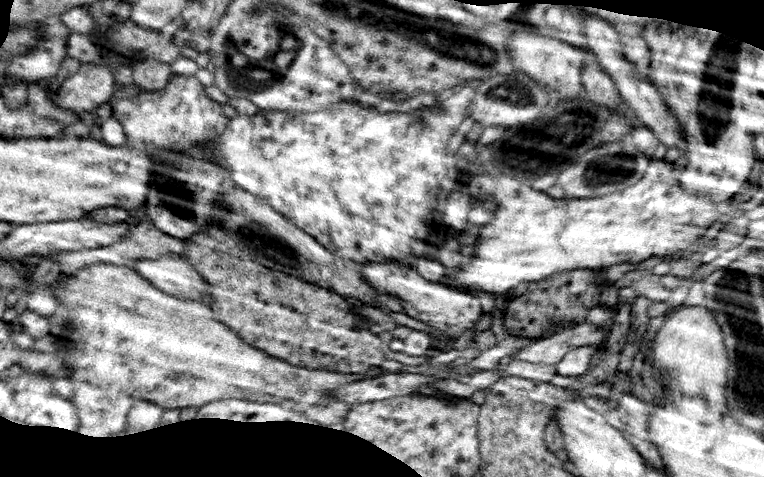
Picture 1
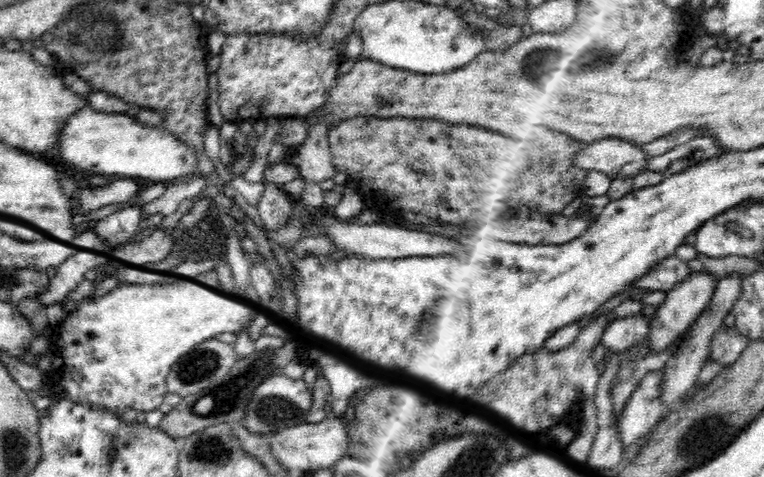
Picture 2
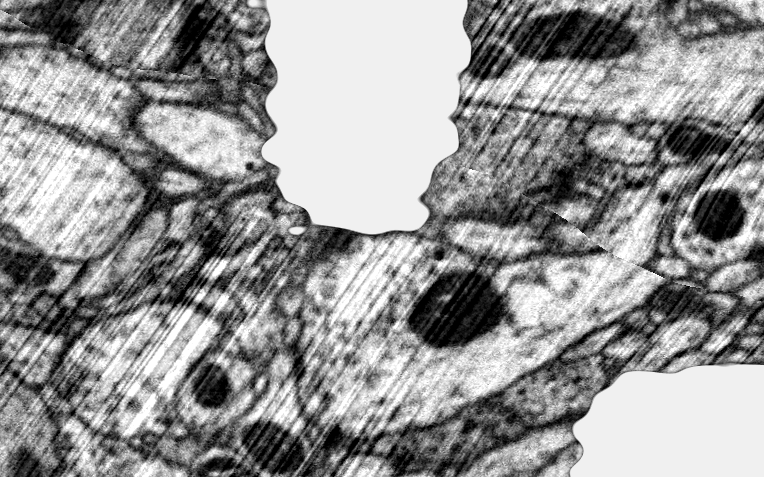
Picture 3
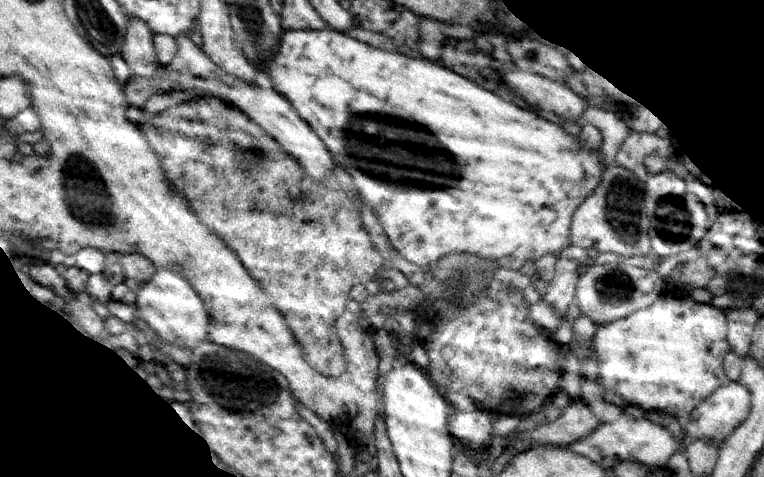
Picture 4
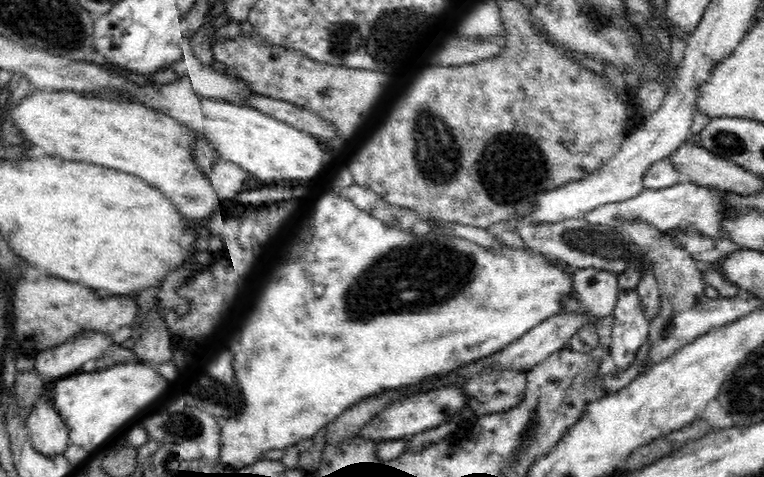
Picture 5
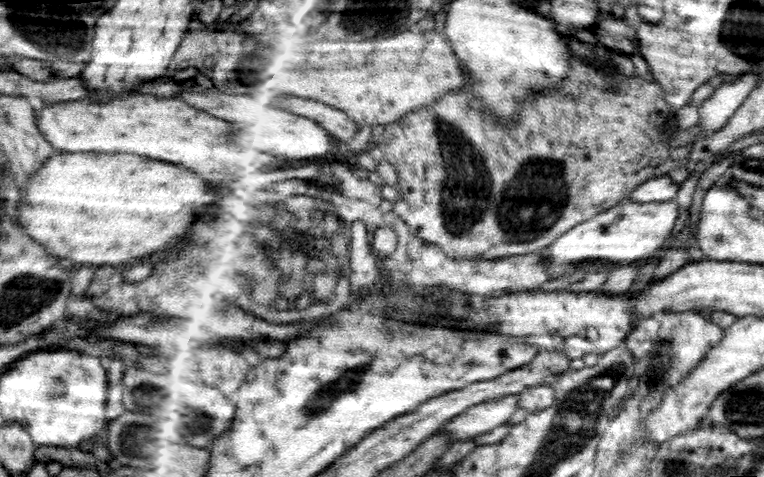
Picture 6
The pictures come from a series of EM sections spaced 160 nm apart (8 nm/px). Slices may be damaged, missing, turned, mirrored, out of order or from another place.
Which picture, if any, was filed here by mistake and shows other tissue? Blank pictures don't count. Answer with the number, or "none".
none

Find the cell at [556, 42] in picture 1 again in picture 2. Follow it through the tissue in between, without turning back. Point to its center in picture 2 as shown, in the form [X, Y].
[310, 446]

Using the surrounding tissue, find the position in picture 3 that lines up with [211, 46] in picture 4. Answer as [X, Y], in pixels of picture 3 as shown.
[617, 223]

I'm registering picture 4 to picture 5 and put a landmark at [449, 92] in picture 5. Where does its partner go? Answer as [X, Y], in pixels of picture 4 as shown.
[243, 238]

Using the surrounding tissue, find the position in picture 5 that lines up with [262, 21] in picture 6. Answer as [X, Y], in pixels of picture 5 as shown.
[294, 11]

